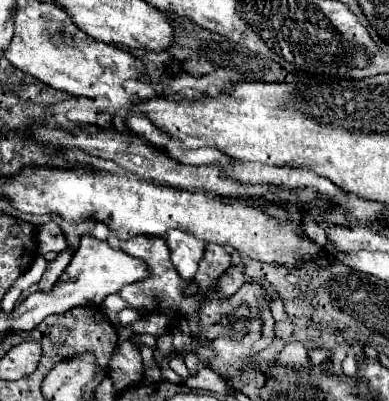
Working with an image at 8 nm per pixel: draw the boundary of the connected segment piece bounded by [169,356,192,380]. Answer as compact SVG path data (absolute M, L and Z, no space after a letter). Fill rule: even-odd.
M180 356L171 357L169 360L170 368L176 372L183 380L191 376L189 369L184 363L184 359Z

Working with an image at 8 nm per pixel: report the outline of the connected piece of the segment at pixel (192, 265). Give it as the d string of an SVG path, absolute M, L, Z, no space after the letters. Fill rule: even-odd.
M180 229L168 230L166 243L170 247L170 259L178 273L184 279L192 279L198 269L198 261L206 249L206 243Z

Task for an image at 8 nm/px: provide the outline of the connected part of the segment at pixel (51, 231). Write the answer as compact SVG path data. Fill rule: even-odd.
M49 221L38 228L38 250L40 253L61 252L67 247L64 233L53 221Z

